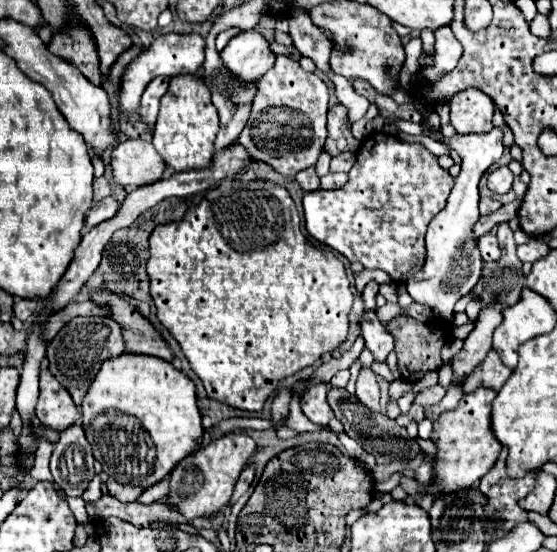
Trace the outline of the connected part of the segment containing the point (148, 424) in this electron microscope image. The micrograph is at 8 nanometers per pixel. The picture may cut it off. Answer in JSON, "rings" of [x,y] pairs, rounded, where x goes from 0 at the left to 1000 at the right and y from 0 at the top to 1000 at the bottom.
{"rings":[[[221,641],[214,649],[196,649],[185,656],[167,699],[160,703],[160,714],[153,717],[149,725],[149,757],[153,757],[153,768],[160,772],[160,764],[167,757],[174,757],[178,750],[189,750],[189,746],[199,746],[206,743],[217,746],[217,750],[232,750],[250,757],[253,772],[268,783],[271,797],[278,801],[278,815],[282,815],[282,826],[278,826],[278,841],[275,841],[275,851],[260,862],[260,866],[250,866],[250,877],[259,884],[268,884],[282,873],[289,873],[293,866],[300,866],[311,848],[339,822],[354,819],[357,808],[361,808],[361,797],[364,797],[364,768],[361,768],[361,746],[354,739],[354,717],[350,717],[350,696],[321,670],[311,667],[307,656],[296,656],[289,649],[278,649],[278,645],[235,645],[235,641]]]}

